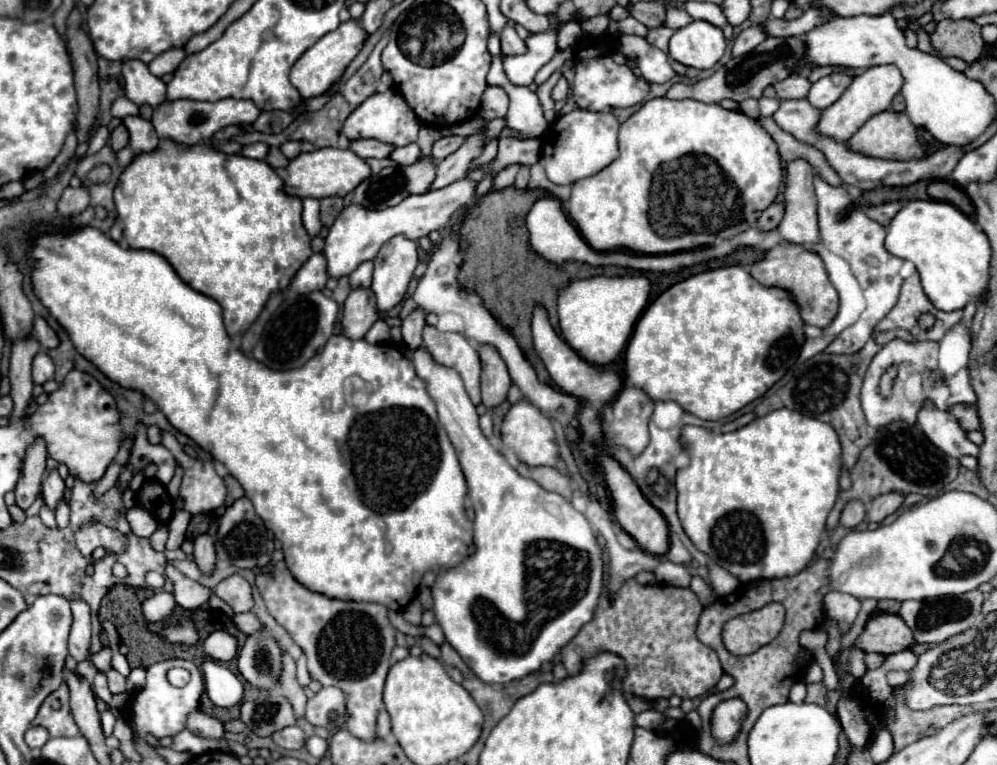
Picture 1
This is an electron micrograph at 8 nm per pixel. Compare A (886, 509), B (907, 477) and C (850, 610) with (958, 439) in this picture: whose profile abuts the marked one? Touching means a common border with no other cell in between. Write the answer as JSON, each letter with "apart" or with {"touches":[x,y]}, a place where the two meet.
{"A":"apart","B":{"touches":[933,444]},"C":"apart"}

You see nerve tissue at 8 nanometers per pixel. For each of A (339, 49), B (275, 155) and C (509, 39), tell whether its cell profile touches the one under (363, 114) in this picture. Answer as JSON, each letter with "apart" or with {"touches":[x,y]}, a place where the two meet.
{"A":"apart","B":"apart","C":"apart"}

